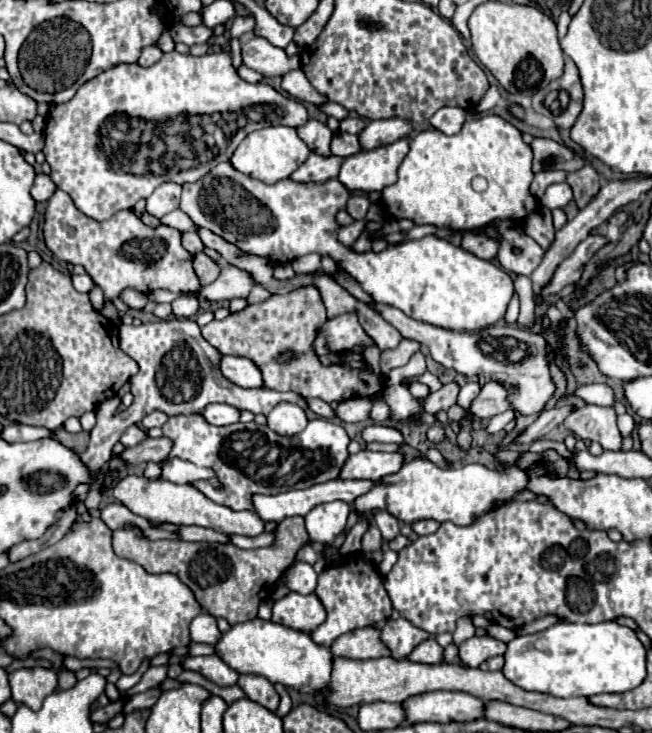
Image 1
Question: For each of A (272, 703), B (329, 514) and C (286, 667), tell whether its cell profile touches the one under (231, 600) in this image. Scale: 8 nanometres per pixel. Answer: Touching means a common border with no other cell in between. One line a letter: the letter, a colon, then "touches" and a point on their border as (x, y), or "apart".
A: apart
B: touches (305, 529)
C: touches (244, 621)

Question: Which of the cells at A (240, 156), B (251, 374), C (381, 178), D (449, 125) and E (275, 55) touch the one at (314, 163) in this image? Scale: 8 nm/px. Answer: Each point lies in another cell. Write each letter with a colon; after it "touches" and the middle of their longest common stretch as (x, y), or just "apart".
A: touches (300, 164)
B: apart
C: touches (339, 168)
D: apart
E: apart

